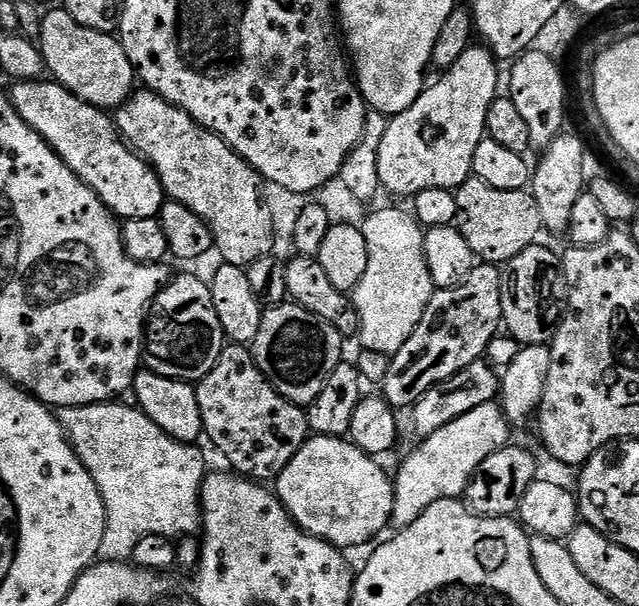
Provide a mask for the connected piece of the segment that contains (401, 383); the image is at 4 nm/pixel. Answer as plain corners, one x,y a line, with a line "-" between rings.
479,262
460,285
435,290
420,325
416,325
412,337
404,341
404,349
393,355
388,365
388,373
380,384
381,394
391,407
413,407
421,395
432,389
432,385
448,381
448,377
460,373
460,369
468,365
479,362
487,354
489,343
499,334
502,327
502,276
503,272
495,264

